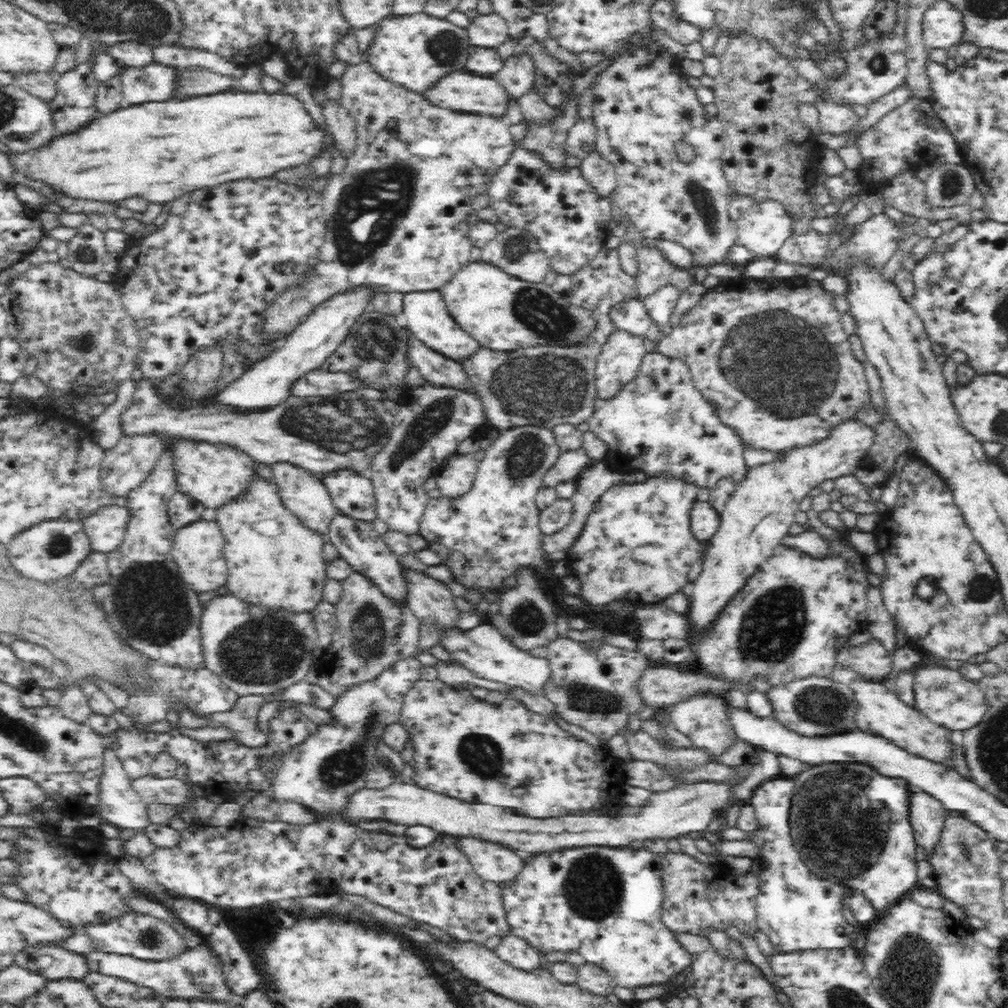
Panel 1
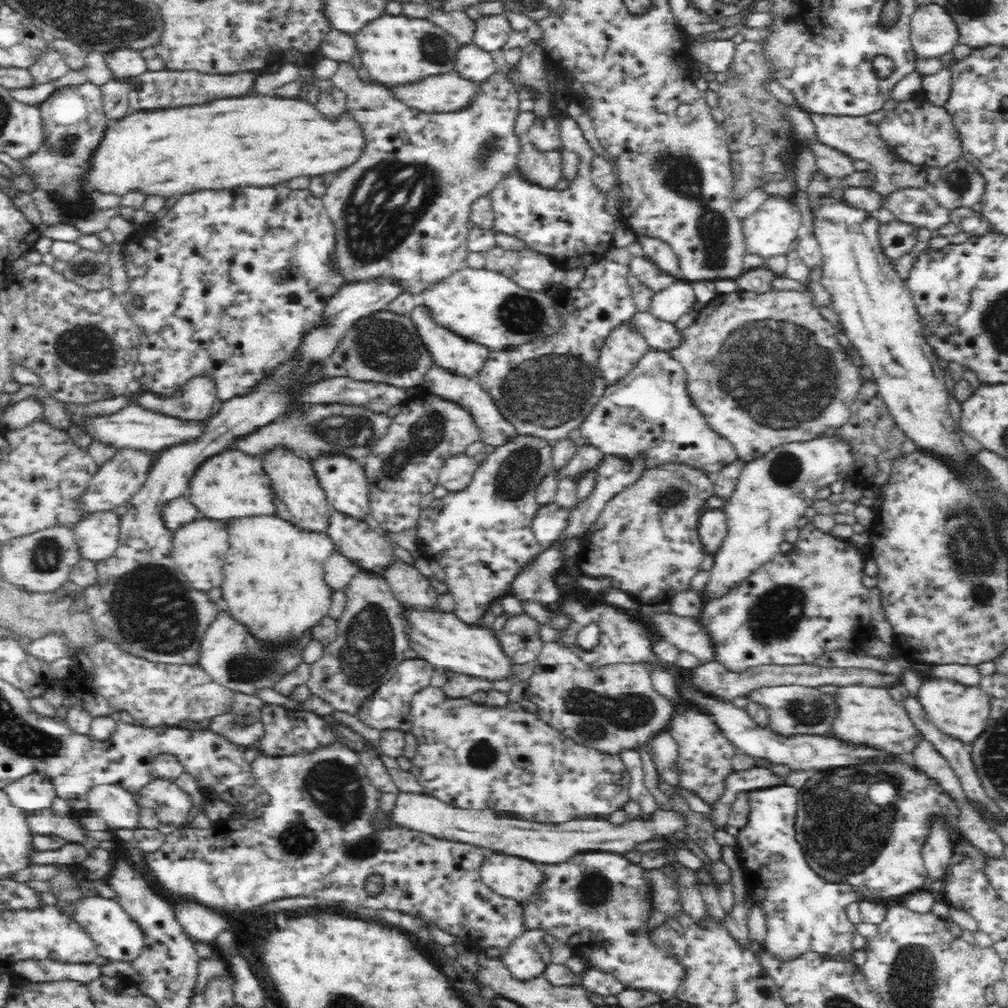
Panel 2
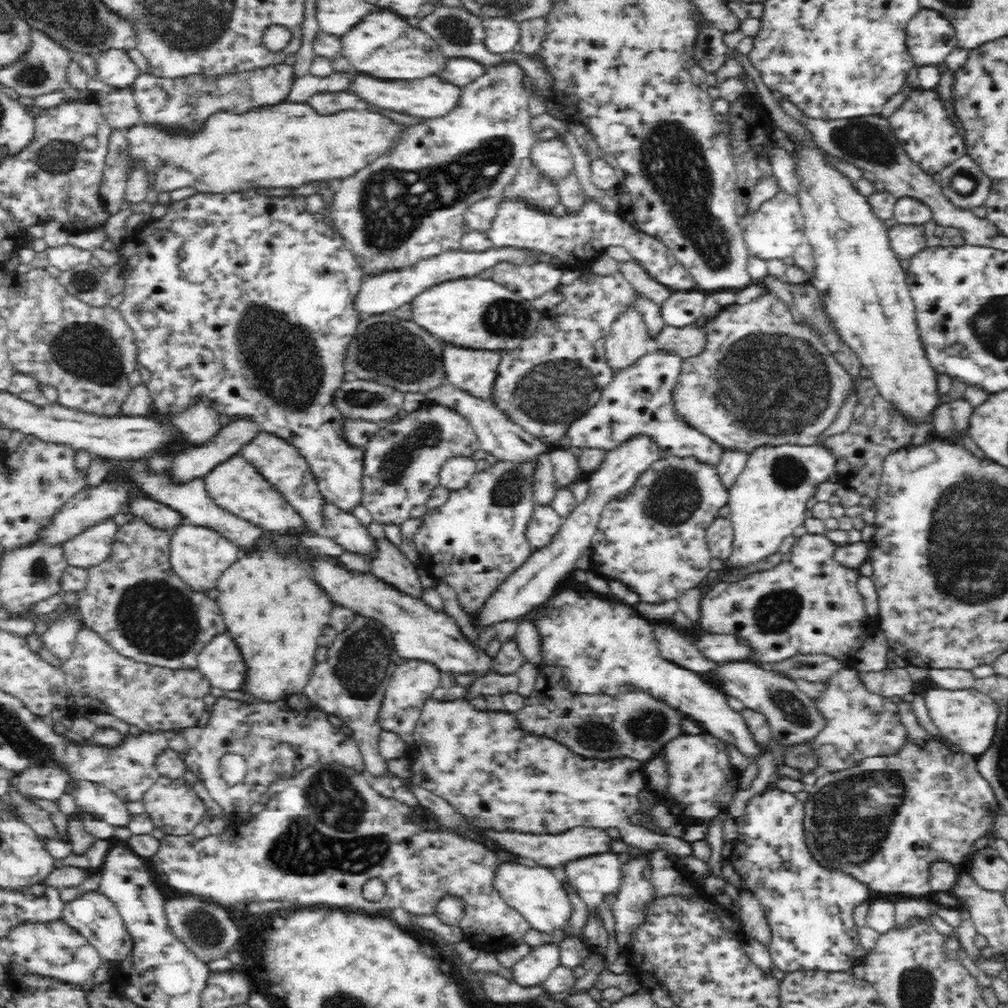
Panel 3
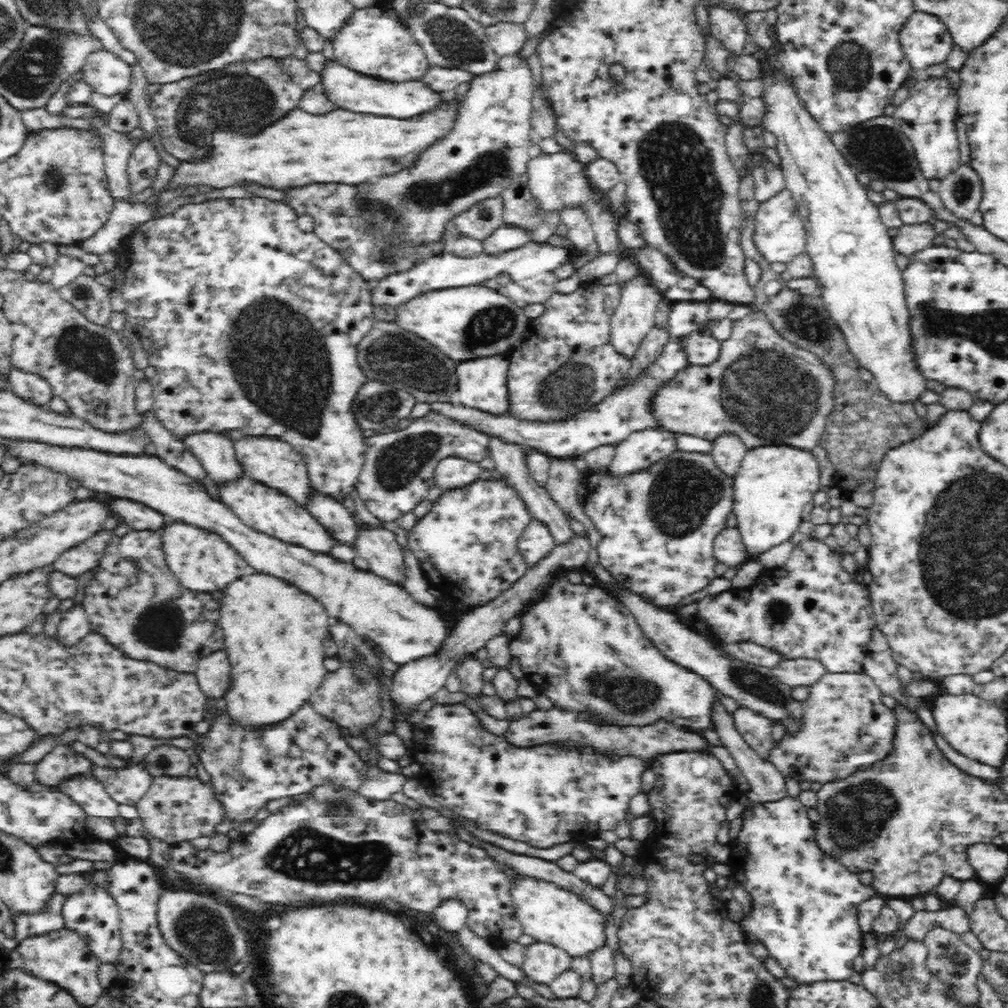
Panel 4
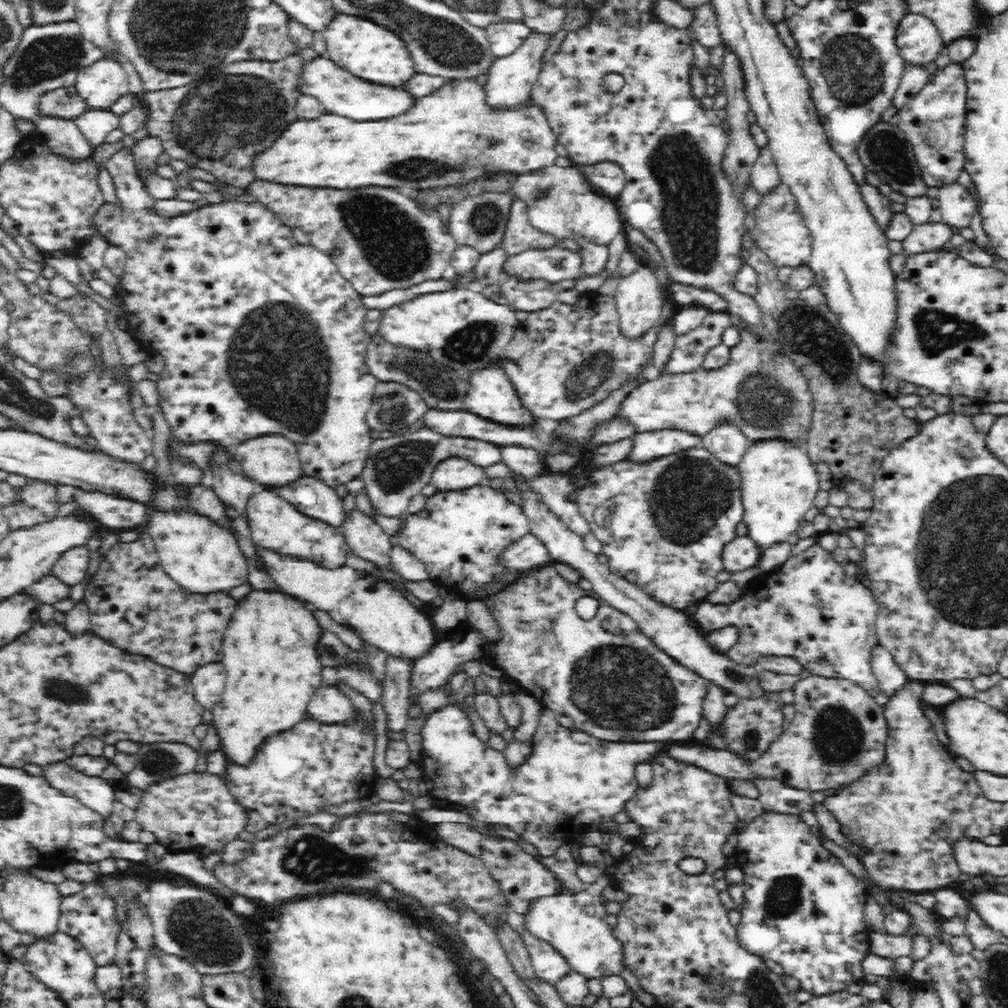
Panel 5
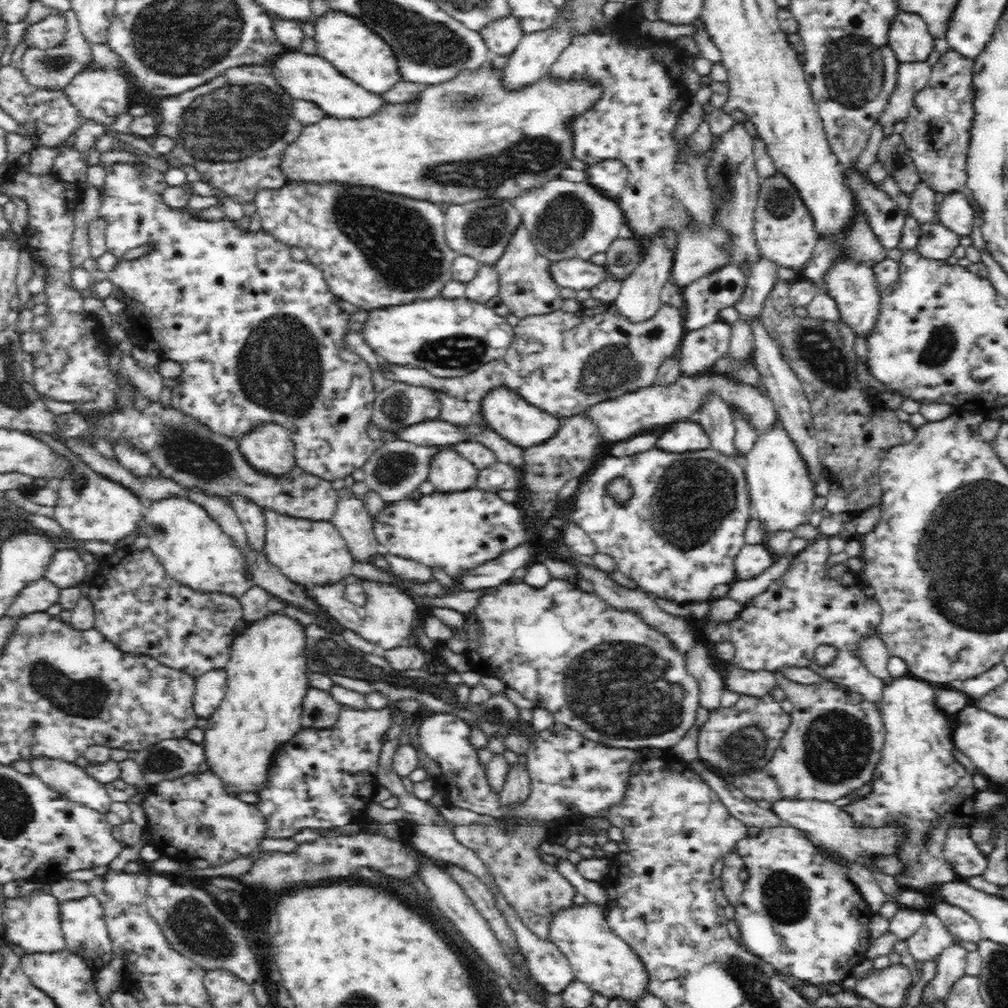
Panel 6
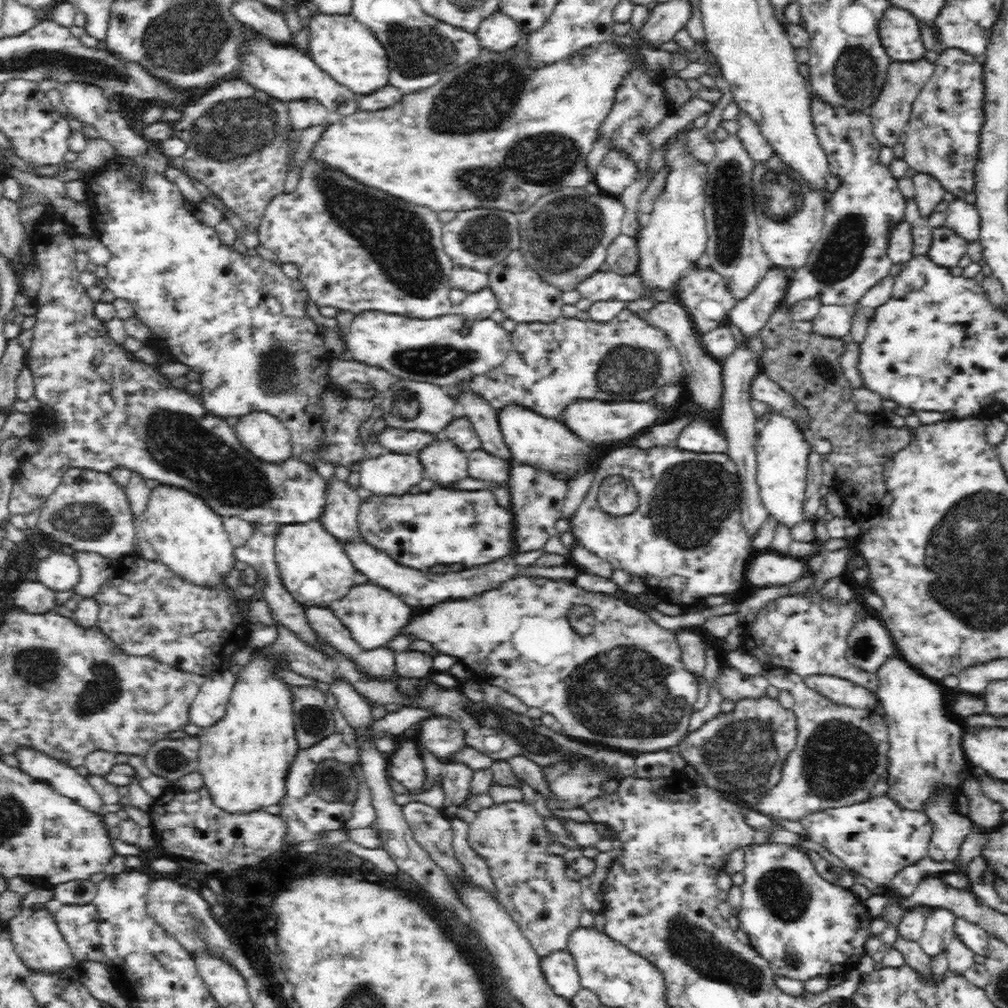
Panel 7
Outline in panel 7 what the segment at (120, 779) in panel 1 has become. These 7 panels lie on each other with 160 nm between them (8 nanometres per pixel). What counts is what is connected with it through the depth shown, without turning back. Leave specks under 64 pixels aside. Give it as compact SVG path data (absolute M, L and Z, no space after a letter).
M18 748L15 756L19 761L19 770L24 770L25 774L50 785L58 794L70 797L88 810L97 813L102 810L102 797L74 768L32 748Z

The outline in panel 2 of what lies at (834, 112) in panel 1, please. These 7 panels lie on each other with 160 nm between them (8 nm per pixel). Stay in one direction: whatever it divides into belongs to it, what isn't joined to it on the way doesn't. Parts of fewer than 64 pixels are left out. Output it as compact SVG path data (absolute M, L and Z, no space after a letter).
M809 113L809 116L814 123L819 143L836 148L851 159L866 161L870 165L877 178L877 182L872 190L882 196L882 199L885 199L890 192L896 192L900 188L927 188L931 190L933 184L928 182L926 172L923 172L920 166L898 161L890 153L886 143L880 138L877 126L870 123L866 116L816 113Z

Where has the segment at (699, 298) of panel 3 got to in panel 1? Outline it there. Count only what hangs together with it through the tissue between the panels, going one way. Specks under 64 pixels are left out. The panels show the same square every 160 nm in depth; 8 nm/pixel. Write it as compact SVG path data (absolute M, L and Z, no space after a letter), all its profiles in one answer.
M665 285L657 292L641 298L644 308L654 324L660 328L670 324L670 316L672 316L680 294L680 290L676 287Z

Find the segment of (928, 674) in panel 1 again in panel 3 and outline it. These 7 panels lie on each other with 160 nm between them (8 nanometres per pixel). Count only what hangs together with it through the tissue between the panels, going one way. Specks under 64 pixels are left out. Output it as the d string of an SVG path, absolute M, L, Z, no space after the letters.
M932 688L924 692L925 704L932 719L932 724L936 725L939 734L945 740L955 744L962 751L970 754L982 754L988 744L992 742L994 734L994 724L996 724L996 704L994 700L976 689L966 690L942 690L942 688Z

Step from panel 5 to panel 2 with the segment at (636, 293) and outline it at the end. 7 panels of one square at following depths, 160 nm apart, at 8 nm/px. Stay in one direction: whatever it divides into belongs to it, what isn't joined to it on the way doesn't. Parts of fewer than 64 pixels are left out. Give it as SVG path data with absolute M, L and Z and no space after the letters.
M622 324L608 336L597 358L597 371L604 384L615 385L631 373L636 363L650 350L644 337Z

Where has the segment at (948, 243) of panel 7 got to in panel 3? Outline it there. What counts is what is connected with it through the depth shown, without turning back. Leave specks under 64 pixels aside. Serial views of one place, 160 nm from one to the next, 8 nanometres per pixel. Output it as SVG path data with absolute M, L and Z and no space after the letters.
M922 225L892 226L887 232L889 245L899 259L911 259L926 245L925 231Z

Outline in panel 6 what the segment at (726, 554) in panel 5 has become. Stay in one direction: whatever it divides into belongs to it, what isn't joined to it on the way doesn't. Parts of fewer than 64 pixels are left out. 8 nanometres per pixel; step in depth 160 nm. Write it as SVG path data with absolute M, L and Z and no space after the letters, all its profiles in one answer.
M745 544L734 557L736 579L749 579L774 562L774 556L763 544Z

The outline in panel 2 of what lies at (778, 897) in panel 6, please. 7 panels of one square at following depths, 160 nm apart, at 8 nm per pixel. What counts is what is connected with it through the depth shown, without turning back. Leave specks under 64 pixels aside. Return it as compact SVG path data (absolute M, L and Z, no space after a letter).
M786 783L748 791L744 795L751 808L748 824L737 834L737 847L741 872L746 888L756 895L758 909L764 913L767 933L762 947L776 958L793 959L797 955L814 951L828 954L832 958L851 958L852 938L856 933L855 924L847 918L846 908L851 902L863 900L857 890L848 884L832 883L824 880L812 870L802 854L795 837L795 816L799 790Z

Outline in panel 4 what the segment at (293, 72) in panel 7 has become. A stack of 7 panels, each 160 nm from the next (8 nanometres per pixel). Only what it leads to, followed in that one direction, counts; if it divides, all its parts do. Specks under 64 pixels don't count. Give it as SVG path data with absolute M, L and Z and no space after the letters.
M336 60L326 62L326 68L320 72L318 89L322 90L340 109L401 119L434 112L445 102L442 92L432 89L424 79L406 82L376 80L376 78L358 74L356 70L348 70L348 67Z

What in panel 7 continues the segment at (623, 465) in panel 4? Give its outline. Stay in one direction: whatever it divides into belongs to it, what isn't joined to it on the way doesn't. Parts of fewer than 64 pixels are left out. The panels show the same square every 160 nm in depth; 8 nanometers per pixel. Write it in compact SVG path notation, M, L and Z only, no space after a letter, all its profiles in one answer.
M694 418L684 428L680 429L680 435L673 440L674 447L699 453L726 453L727 442L725 437L718 433L718 427L712 421Z

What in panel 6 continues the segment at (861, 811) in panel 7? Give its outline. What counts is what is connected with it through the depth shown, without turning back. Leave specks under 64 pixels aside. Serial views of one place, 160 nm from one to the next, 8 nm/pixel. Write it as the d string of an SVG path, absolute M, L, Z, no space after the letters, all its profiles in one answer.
M784 797L772 801L770 806L772 806L776 816L785 824L805 830L816 846L825 846L848 862L859 862L862 866L867 866L871 870L876 884L887 896L891 896L892 901L895 901L896 896L904 891L904 888L893 879L892 875L880 872L877 866L871 864L871 856L874 853L895 854L896 846L903 839L903 830L899 830L895 826L894 828L888 826L887 829L857 829L852 817L847 812L844 812L832 802L818 799L790 799L790 797Z

